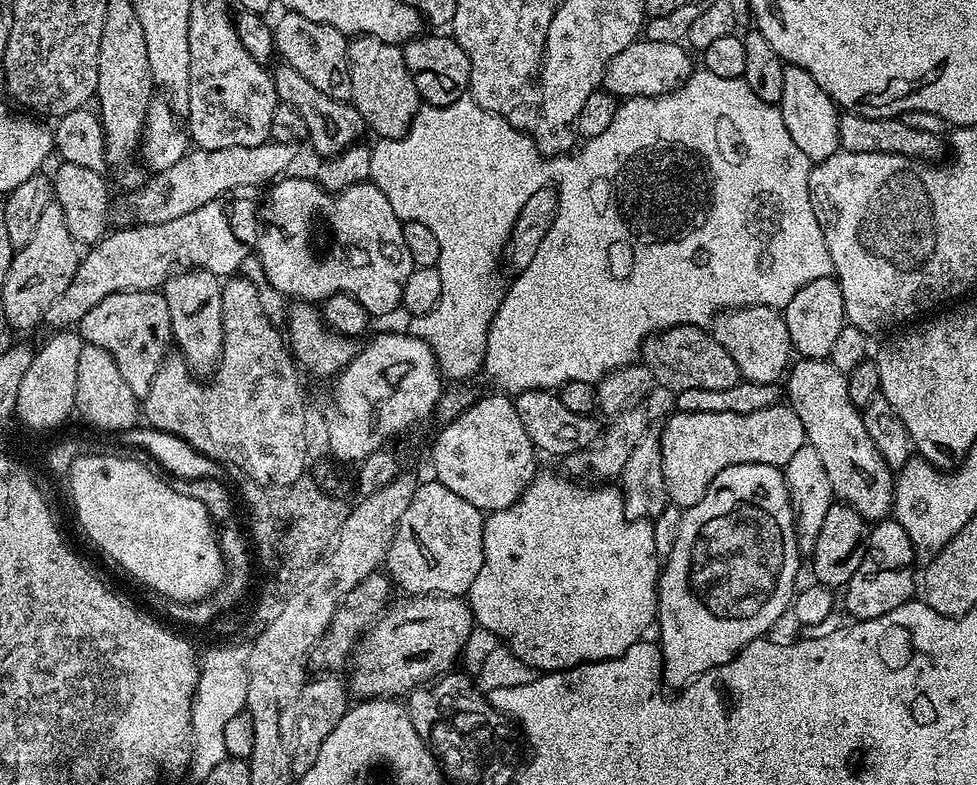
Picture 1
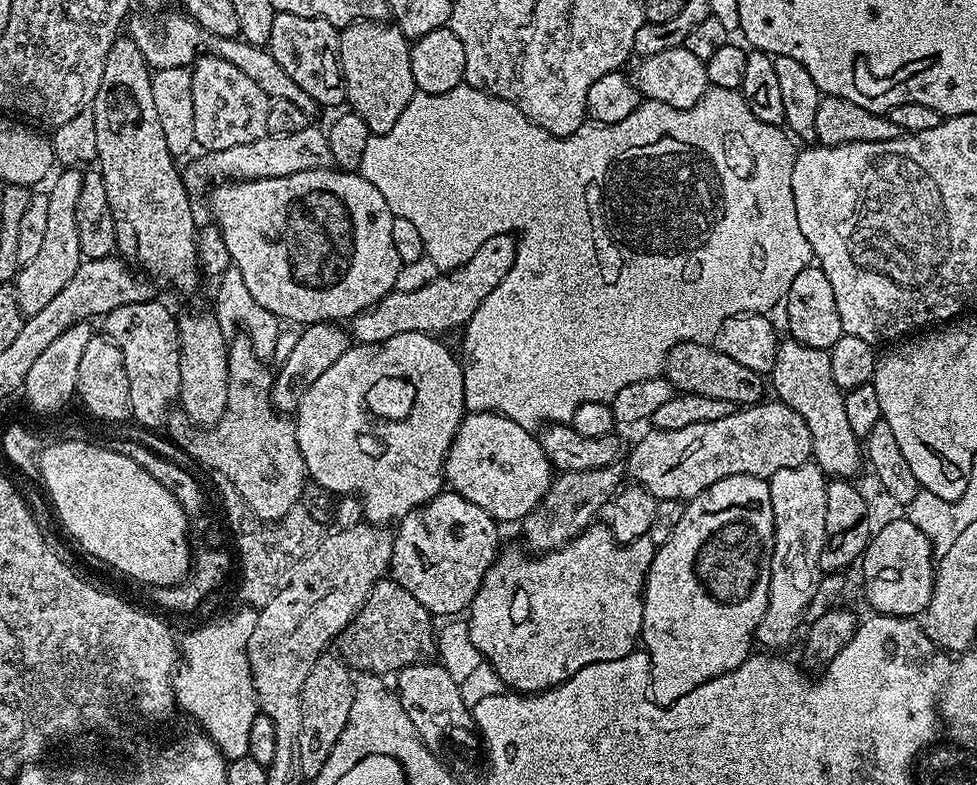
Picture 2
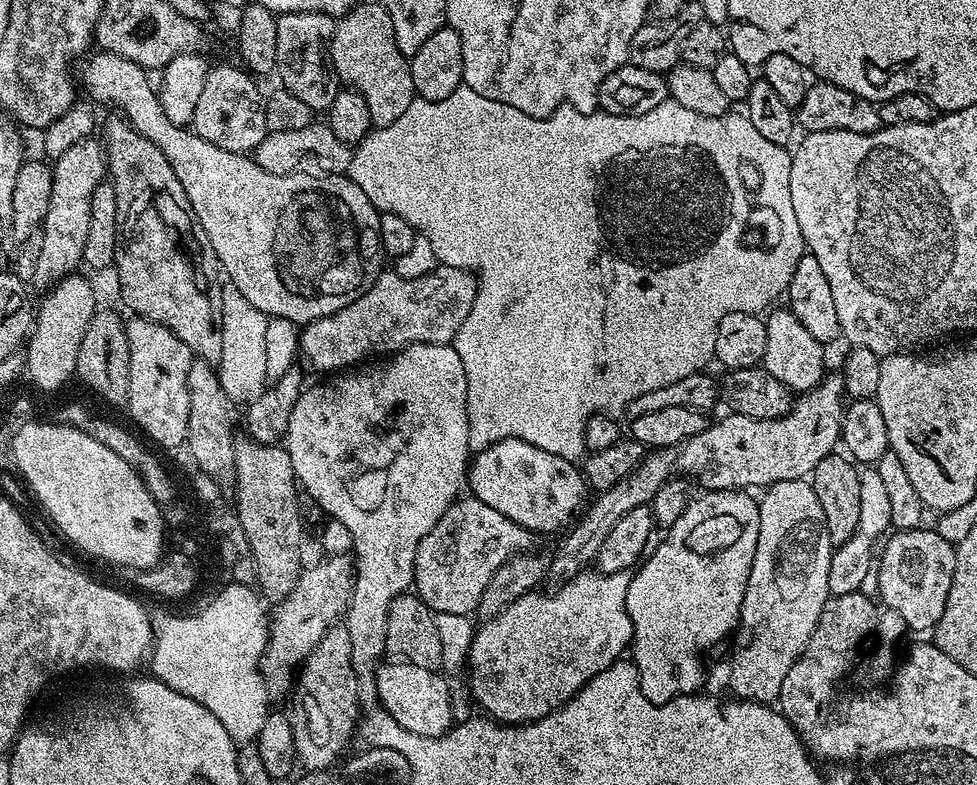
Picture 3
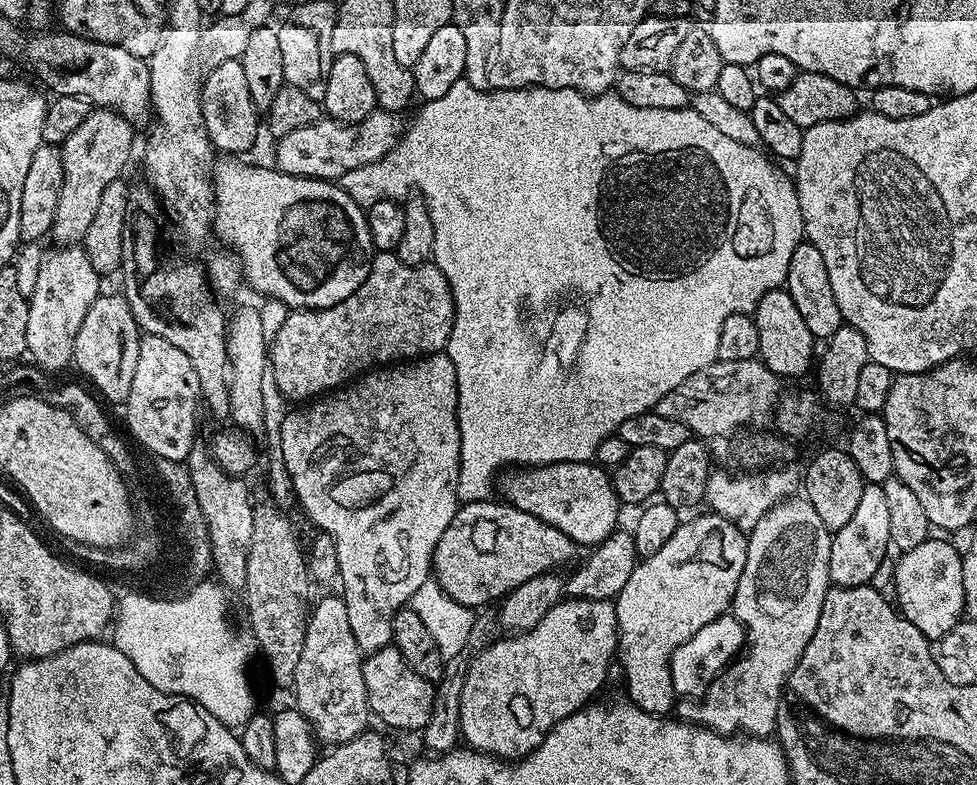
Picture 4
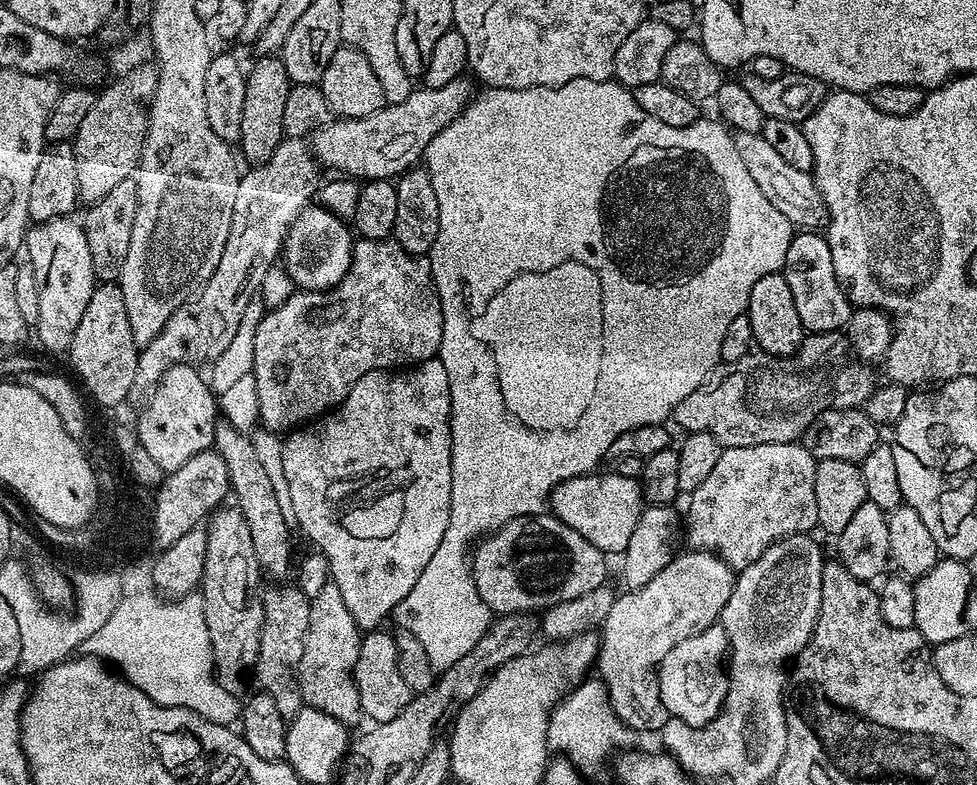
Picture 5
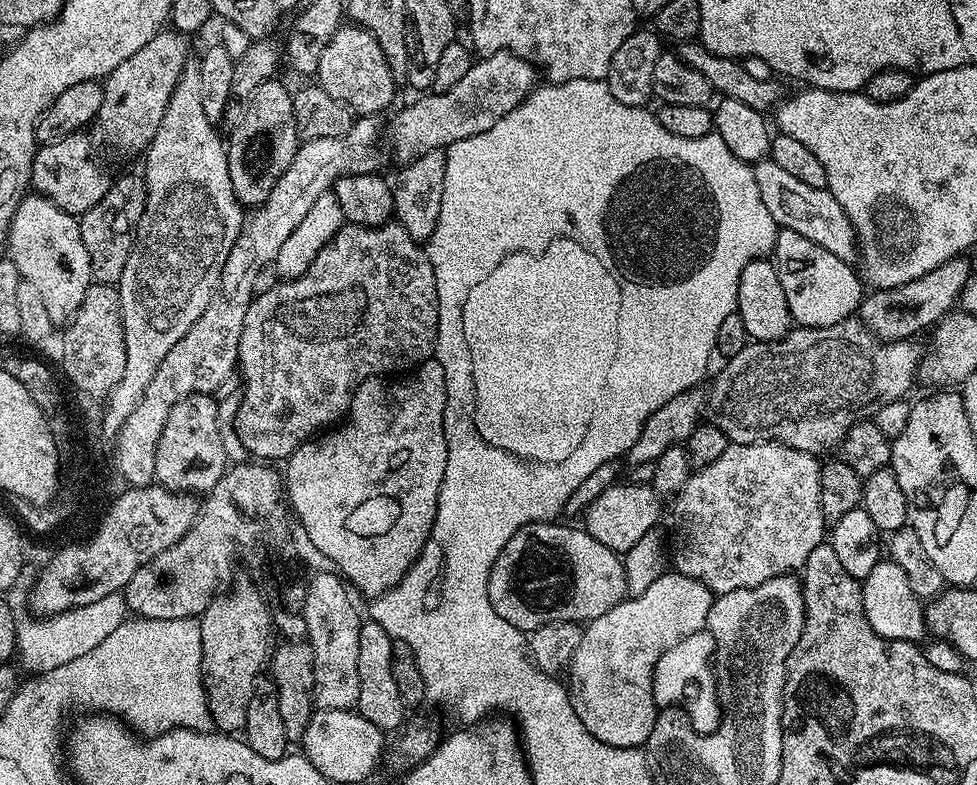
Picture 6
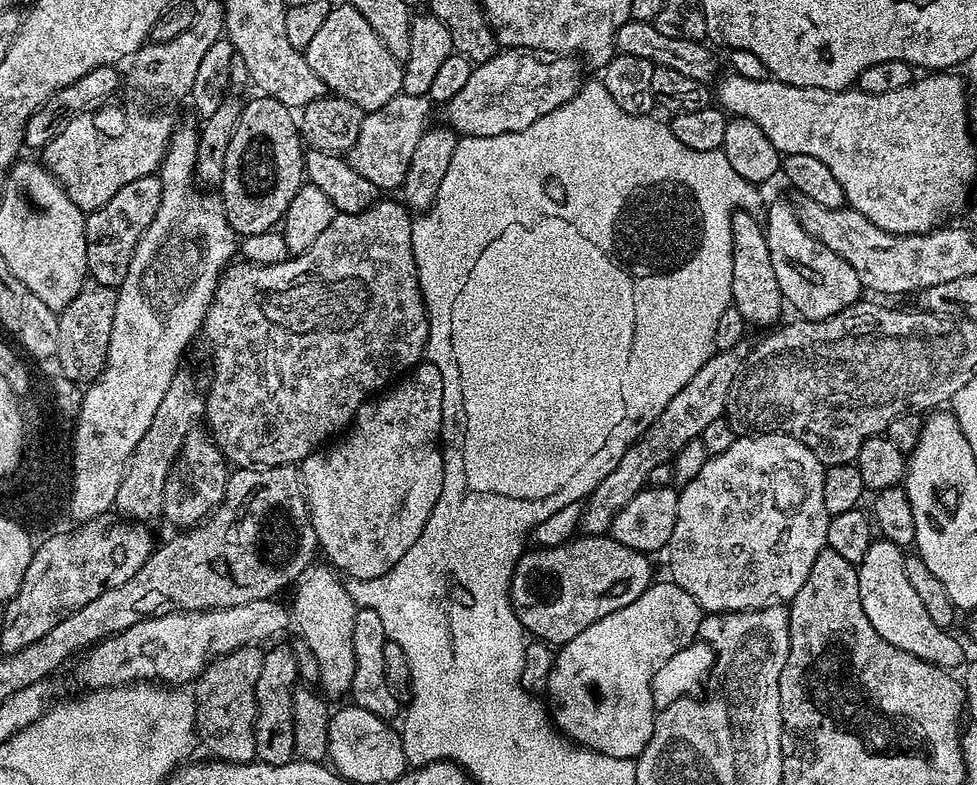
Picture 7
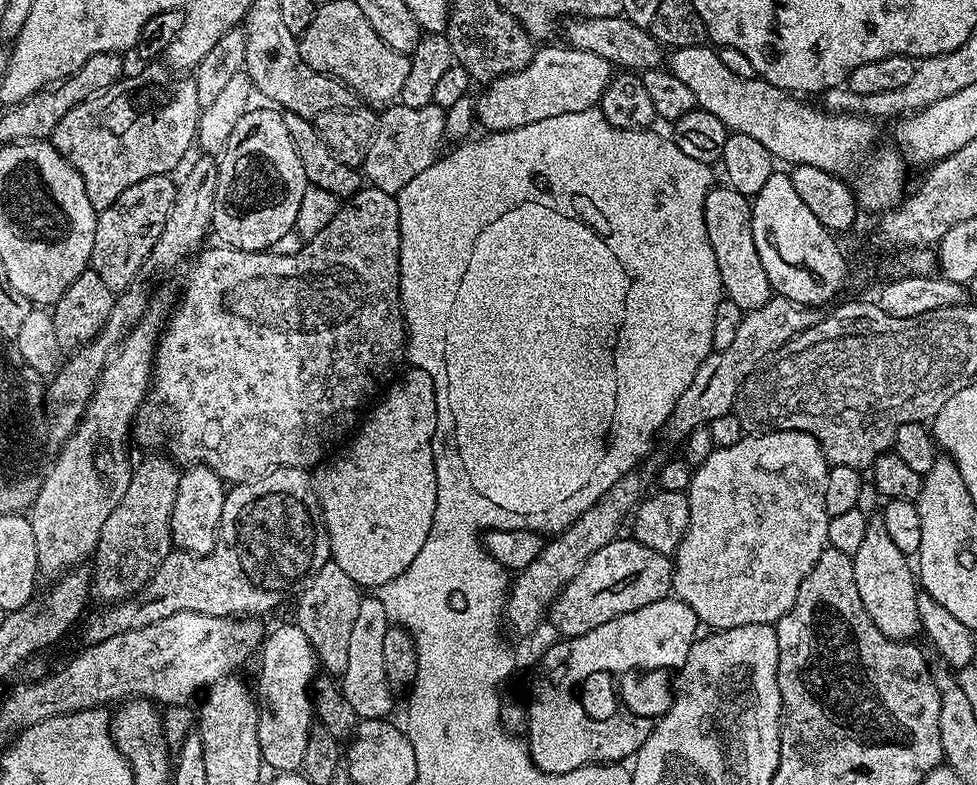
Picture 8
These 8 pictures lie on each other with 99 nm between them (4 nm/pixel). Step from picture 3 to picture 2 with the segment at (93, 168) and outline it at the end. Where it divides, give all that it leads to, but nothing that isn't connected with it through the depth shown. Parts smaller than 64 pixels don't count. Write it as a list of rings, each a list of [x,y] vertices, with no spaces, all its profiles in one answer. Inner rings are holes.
[[[68,166],[64,173],[53,179],[52,192],[47,193],[48,209],[46,210],[46,238],[42,241],[42,247],[31,262],[26,262],[17,271],[14,281],[18,306],[25,317],[38,314],[45,305],[53,301],[54,296],[74,278],[74,270],[82,263],[80,247],[78,246],[78,222],[76,210],[78,208],[78,194],[82,194],[82,182],[84,172],[79,167]]]

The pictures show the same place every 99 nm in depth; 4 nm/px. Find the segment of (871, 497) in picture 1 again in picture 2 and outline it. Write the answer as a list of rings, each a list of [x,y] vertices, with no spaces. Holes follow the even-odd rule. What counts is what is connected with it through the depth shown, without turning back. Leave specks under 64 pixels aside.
[[[784,338],[777,343],[770,388],[777,392],[779,403],[790,406],[806,422],[812,439],[812,460],[828,478],[852,478],[862,468],[862,440],[850,430],[846,419],[844,392],[830,374],[830,358],[822,348],[811,348],[797,340]]]

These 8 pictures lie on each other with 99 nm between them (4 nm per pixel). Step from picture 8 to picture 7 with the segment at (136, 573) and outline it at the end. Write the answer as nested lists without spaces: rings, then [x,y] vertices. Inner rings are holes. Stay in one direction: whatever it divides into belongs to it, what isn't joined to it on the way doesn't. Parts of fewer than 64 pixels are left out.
[[[187,370],[177,372],[170,382],[170,390],[166,390],[166,398],[162,398],[162,406],[158,406],[158,414],[154,414],[154,422],[150,422],[150,430],[146,430],[146,434],[142,434],[142,442],[134,446],[134,454],[122,478],[122,486],[118,486],[114,508],[116,512],[121,512],[121,517],[132,522],[148,522],[144,520],[152,520],[163,513],[166,478],[184,445],[186,434],[197,427],[199,420],[196,419],[199,416],[201,419],[205,412],[205,393],[196,389]]]

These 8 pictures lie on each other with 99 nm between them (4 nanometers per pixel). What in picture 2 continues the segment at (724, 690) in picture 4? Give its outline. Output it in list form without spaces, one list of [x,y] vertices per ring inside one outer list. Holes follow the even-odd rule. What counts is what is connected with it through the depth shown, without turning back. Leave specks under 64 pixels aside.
[[[815,462],[802,466],[790,466],[790,470],[778,470],[778,474],[767,477],[770,486],[770,506],[774,506],[774,538],[768,561],[770,586],[768,587],[768,605],[762,622],[756,627],[754,637],[758,645],[765,644],[765,649],[780,650],[783,644],[792,640],[792,631],[805,619],[810,598],[814,598],[816,588],[820,585],[820,559],[826,542],[826,486],[828,480]]]

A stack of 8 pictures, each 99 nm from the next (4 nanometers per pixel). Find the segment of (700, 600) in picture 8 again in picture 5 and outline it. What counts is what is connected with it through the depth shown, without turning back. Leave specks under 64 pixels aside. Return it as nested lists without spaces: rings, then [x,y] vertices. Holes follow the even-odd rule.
[[[793,442],[790,444],[763,444],[762,446],[742,446],[741,448],[724,448],[721,451],[718,463],[714,465],[714,470],[704,481],[702,486],[698,486],[687,497],[688,500],[688,524],[686,520],[686,540],[688,540],[693,549],[702,552],[711,552],[725,560],[728,567],[733,570],[739,570],[750,566],[761,556],[764,551],[775,542],[781,540],[784,536],[795,536],[797,534],[808,534],[817,527],[818,505],[814,502],[814,470],[816,469],[816,460],[810,454],[810,450],[804,448],[803,443]]]

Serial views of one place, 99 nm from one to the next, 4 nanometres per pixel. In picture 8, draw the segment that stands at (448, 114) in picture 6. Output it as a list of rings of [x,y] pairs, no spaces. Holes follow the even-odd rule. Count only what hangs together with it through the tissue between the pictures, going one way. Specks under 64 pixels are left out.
[[[563,43],[551,44],[537,47],[532,61],[525,68],[491,81],[485,87],[488,89],[475,97],[476,118],[481,129],[484,127],[489,133],[509,132],[530,126],[530,122],[542,122],[542,118],[558,118],[558,114],[570,114],[599,105],[614,75],[611,62],[598,58],[598,54],[590,54],[590,50]]]

